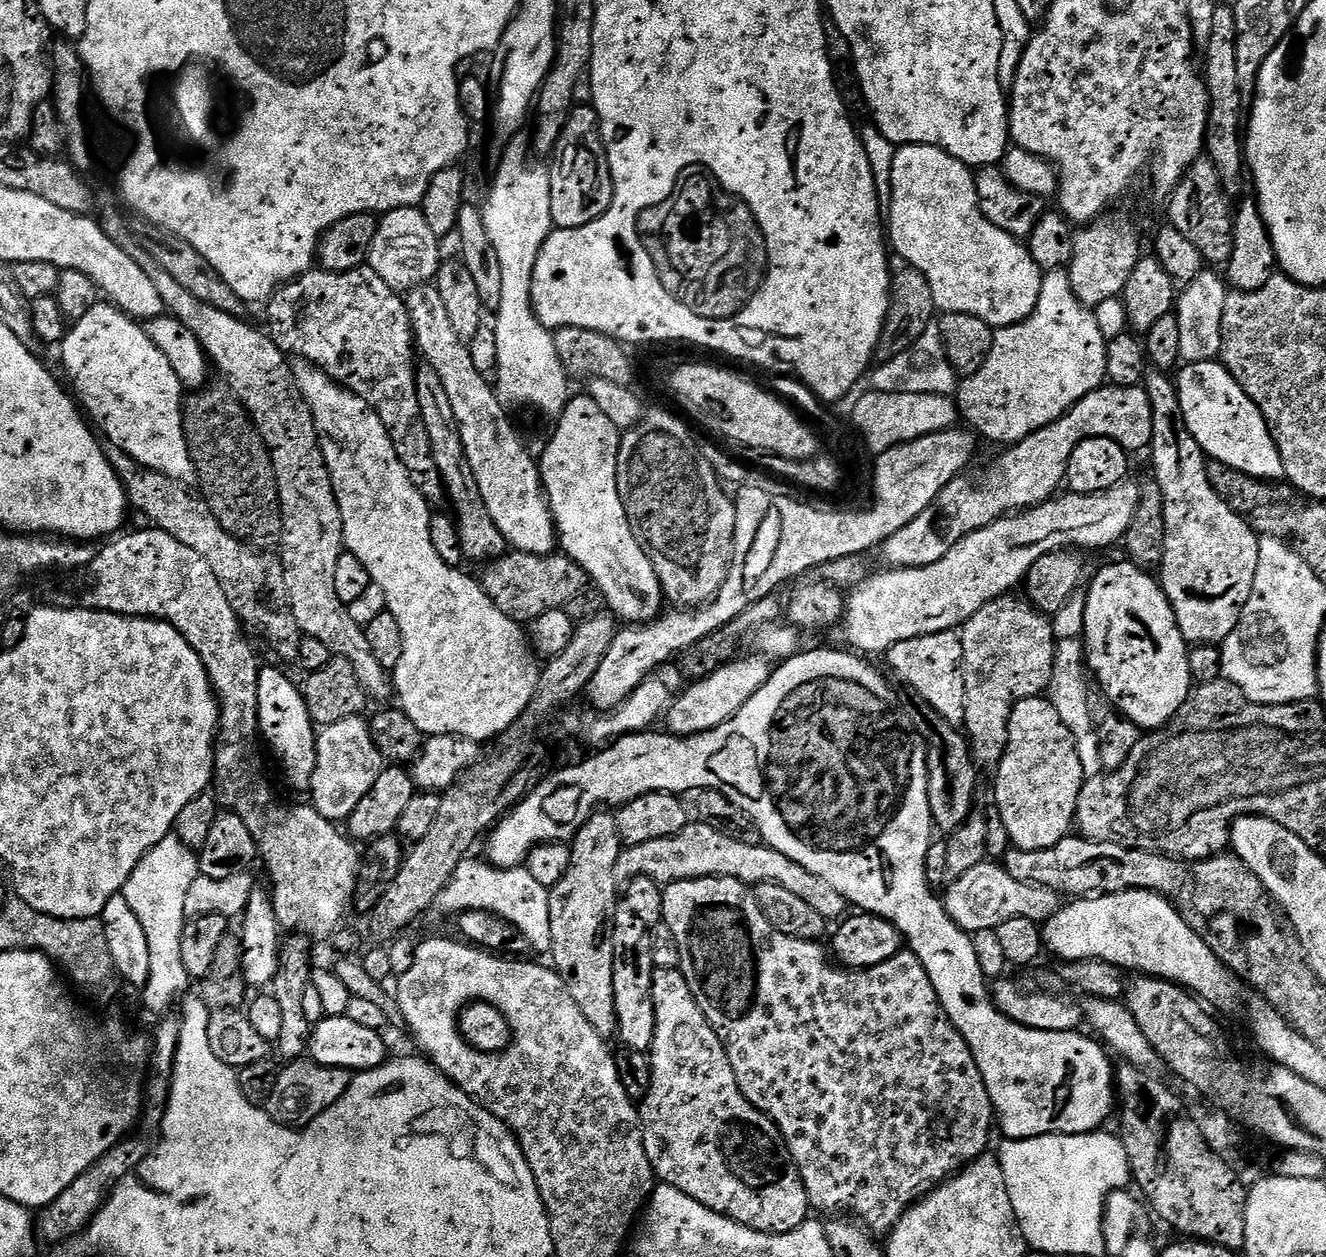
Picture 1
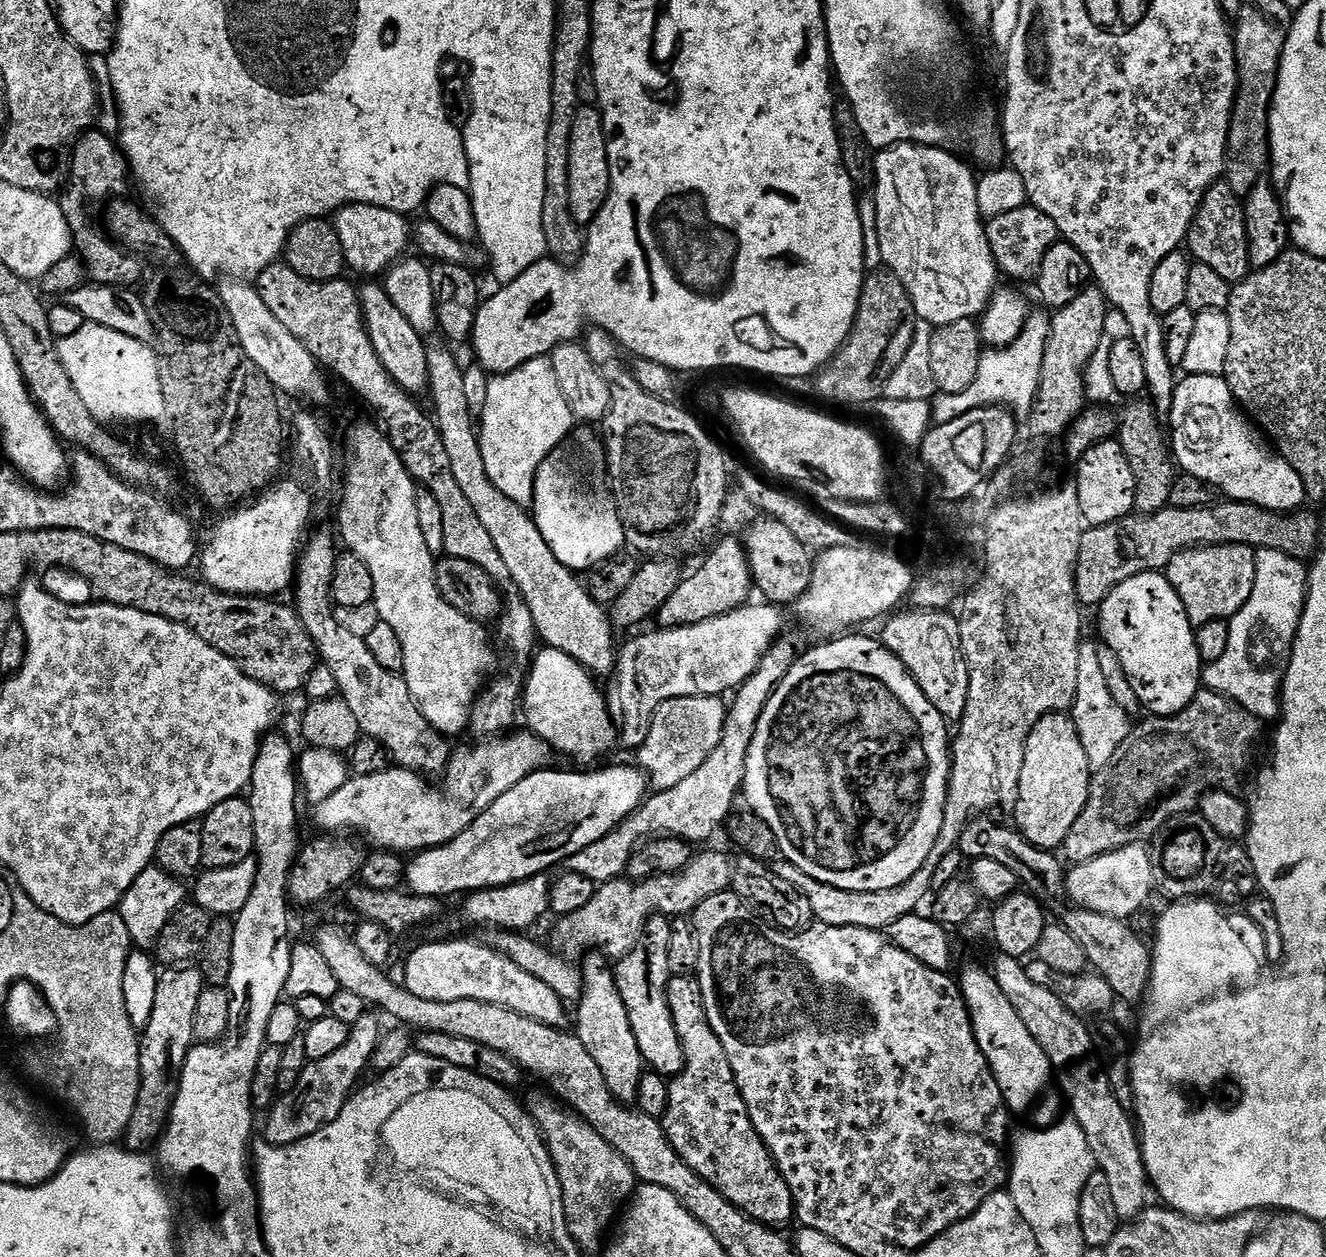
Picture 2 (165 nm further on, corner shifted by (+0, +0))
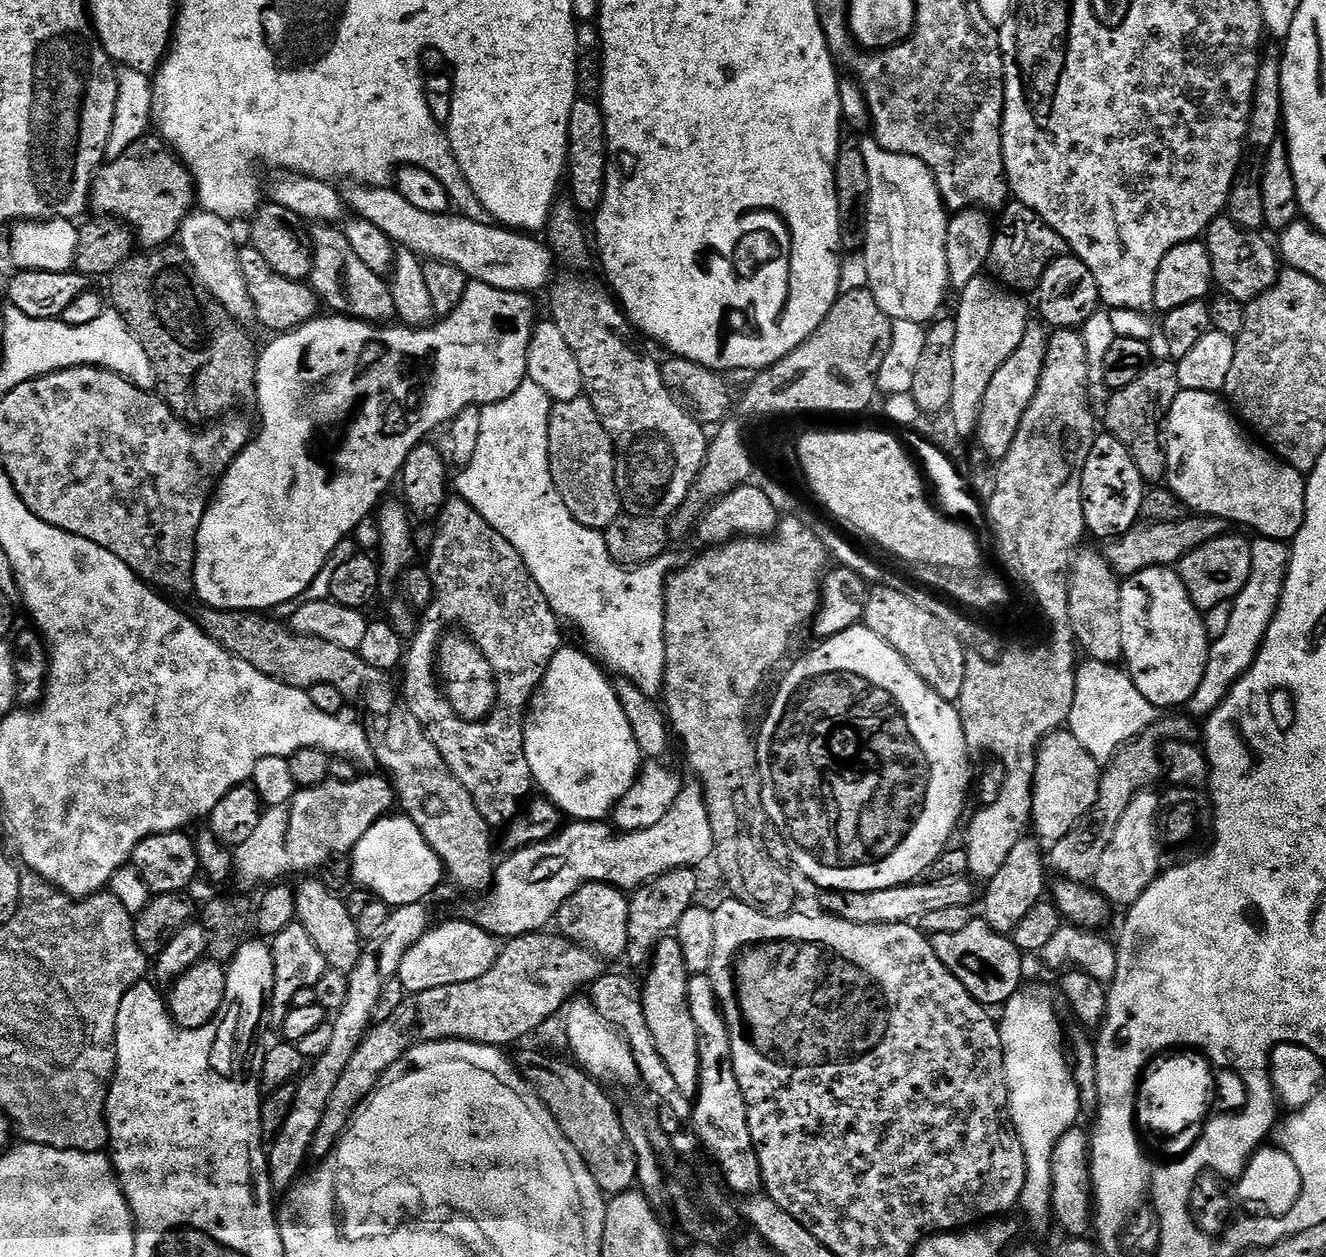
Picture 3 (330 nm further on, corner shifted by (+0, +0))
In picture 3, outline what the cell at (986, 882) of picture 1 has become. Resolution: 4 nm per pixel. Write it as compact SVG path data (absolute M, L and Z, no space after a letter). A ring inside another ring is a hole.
M1155 791L1138 792L1126 806L1118 822L1118 830L1114 830L1114 838L1110 838L1110 846L1106 846L1106 854L1102 854L1102 862L1094 877L1094 887L1108 899L1109 905L1130 906L1138 902L1138 898L1142 898L1144 891L1161 871L1162 852L1158 847L1156 831L1159 802L1160 796Z

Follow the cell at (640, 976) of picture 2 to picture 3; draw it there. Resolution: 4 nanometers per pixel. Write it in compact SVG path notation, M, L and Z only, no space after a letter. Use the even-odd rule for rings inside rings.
M666 935L656 943L656 949L652 951L652 958L648 961L644 974L640 998L646 1023L650 1026L650 1035L654 1038L654 1046L658 1046L658 1054L662 1054L662 1062L666 1062L674 1082L678 1085L678 1091L686 1094L688 1100L695 1101L700 1081L698 1032L694 1030L694 1020L690 1018L688 1006L690 973L675 935Z

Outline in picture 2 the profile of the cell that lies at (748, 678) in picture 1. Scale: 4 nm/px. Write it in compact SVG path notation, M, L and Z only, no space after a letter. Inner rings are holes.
M720 696L672 698L662 702L651 716L645 740L638 747L638 764L648 777L649 785L656 792L665 792L694 774L694 770L714 754L727 717L728 710Z

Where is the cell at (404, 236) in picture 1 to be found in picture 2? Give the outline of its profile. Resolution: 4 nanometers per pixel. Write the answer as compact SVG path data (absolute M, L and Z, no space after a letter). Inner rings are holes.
M347 204L340 209L335 213L334 223L338 242L342 242L345 265L368 276L364 278L376 278L387 272L410 248L410 224L408 228L404 220L407 219L401 213L373 204Z

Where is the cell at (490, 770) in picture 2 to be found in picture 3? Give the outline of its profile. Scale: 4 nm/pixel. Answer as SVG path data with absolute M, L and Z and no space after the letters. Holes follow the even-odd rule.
M372 774L350 781L327 779L313 788L299 789L290 803L269 807L261 815L254 834L234 849L235 883L259 889L283 881L291 872L311 873L308 872L311 868L322 867L331 856L347 857L360 841L360 835L394 808L394 792L389 781L368 775Z

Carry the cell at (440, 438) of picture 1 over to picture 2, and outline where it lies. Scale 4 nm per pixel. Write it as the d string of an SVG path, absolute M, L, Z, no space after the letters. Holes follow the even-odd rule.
M368 282L363 289L359 289L358 295L360 305L364 311L364 325L370 334L370 342L374 342L374 350L386 366L390 378L402 386L402 390L409 394L422 394L428 392L428 346L425 337L414 326L410 326L410 321L390 302L390 294L386 294L383 283Z

